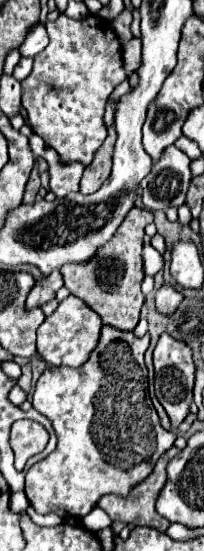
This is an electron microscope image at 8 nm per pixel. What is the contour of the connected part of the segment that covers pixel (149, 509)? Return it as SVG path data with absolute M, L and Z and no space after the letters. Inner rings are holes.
M170 448L154 466L152 474L144 480L144 484L138 484L132 488L128 498L120 496L104 496L100 500L100 508L118 522L124 524L134 524L134 526L150 526L160 532L166 532L170 522L164 520L156 510L154 504L160 496L160 490L166 484L166 466L168 462L178 454L178 448Z

